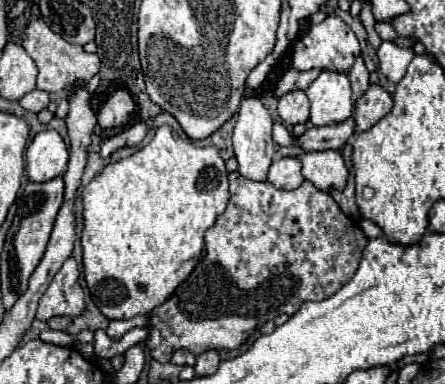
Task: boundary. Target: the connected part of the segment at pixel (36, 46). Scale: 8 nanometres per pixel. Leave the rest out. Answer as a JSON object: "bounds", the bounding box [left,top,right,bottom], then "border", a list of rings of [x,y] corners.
{"bounds":[23,20,99,92],"border":[[[31,20],[23,32],[23,48],[37,64],[37,88],[45,92],[61,92],[73,82],[89,82],[99,72],[99,56],[83,52],[81,46],[65,42],[62,36],[51,32],[43,20]]]}

